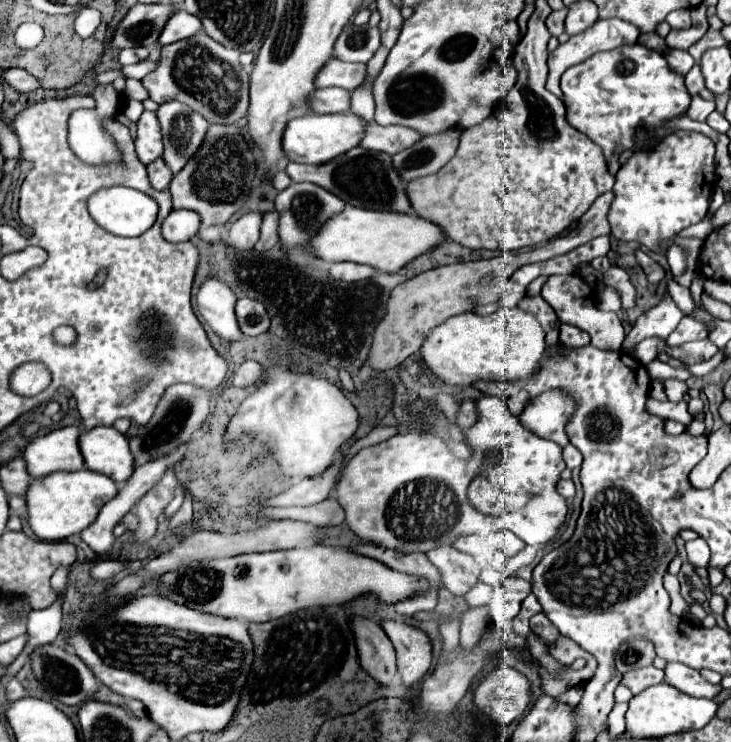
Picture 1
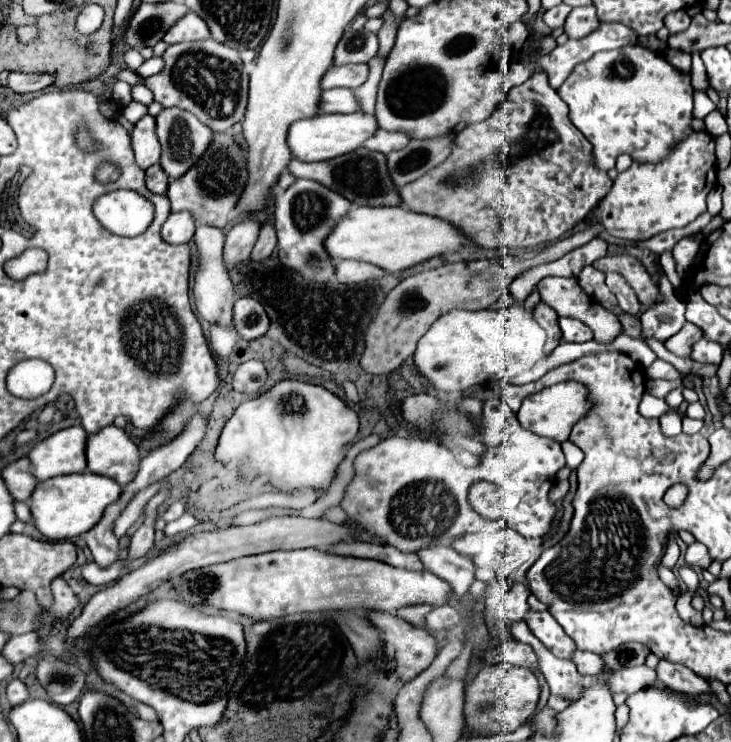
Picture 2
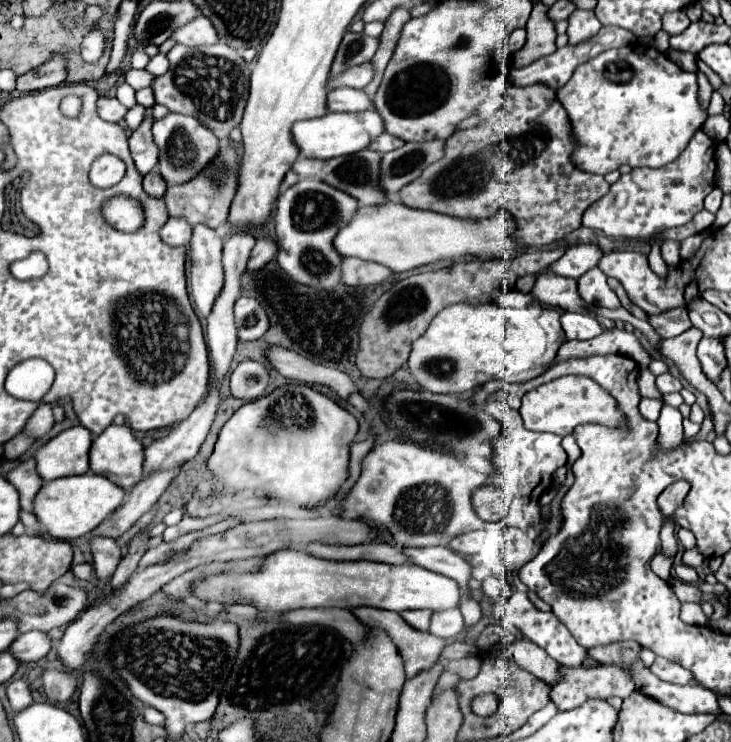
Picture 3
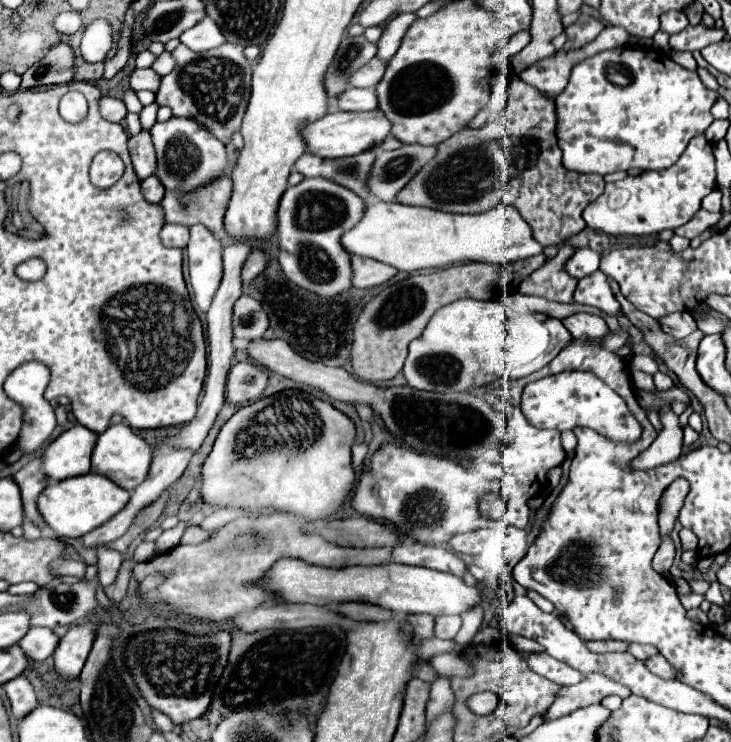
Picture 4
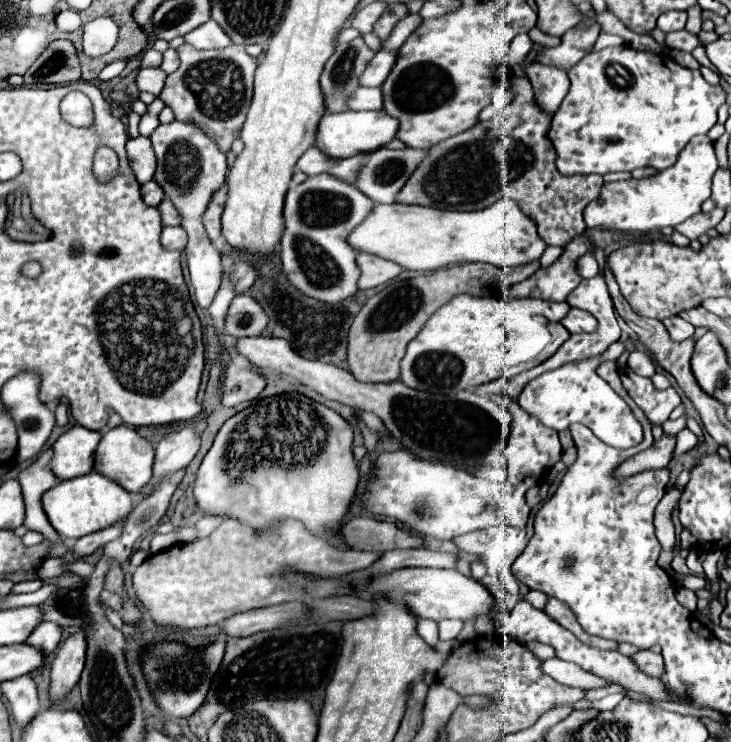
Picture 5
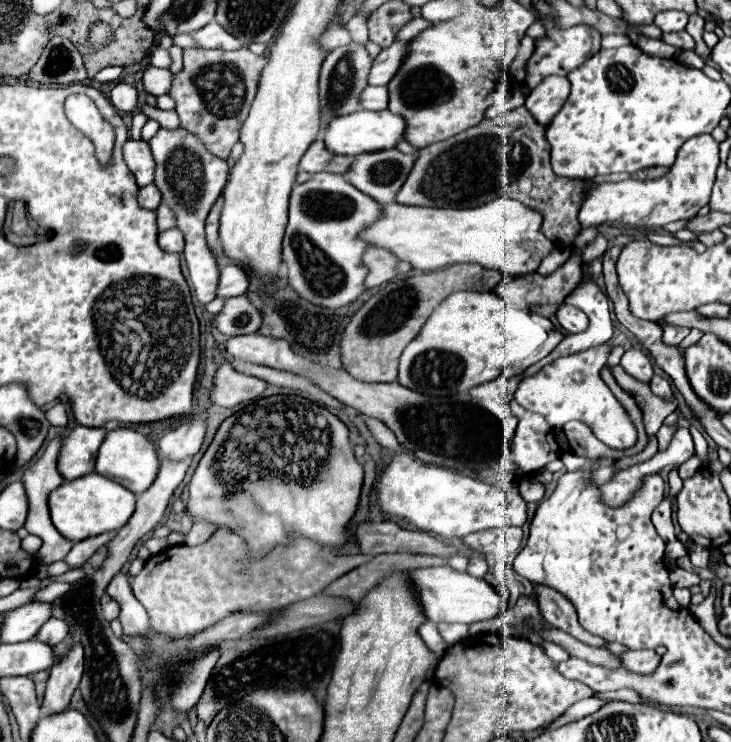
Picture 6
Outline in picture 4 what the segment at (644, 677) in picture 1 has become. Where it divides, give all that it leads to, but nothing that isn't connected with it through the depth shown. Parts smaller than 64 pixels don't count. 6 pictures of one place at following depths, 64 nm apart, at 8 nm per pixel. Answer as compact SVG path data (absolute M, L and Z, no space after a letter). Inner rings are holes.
M586 674L586 680L582 684L562 688L562 692L558 694L558 700L554 700L554 704L548 708L544 722L552 722L564 714L574 712L576 708L596 704L610 694L618 694L620 698L626 698L630 690L618 682L612 682L602 674Z

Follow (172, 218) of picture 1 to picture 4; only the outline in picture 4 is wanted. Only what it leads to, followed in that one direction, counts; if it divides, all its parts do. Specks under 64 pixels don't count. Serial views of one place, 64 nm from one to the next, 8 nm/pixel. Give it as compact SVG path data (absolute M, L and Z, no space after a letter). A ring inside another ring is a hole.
M166 224L160 232L162 244L166 244L168 248L186 248L188 244L188 226L182 224Z

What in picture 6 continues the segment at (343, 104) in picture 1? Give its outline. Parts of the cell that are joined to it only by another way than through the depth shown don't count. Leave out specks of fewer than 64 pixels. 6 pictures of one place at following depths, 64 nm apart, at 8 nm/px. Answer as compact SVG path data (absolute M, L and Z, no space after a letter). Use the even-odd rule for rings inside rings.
M368 86L366 92L362 92L362 108L386 110L388 108L388 88L386 86Z

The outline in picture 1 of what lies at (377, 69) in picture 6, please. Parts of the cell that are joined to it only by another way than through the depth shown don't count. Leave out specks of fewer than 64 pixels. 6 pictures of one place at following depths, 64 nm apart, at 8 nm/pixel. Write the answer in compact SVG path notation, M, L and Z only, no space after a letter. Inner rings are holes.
M330 58L316 76L316 88L340 86L352 92L364 82L364 78L366 78L366 64L352 64L342 62L338 58Z

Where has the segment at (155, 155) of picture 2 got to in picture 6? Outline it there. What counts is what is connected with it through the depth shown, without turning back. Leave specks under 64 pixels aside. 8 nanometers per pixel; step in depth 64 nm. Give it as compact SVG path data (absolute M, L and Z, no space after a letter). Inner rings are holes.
M126 140L122 146L124 162L134 174L138 186L148 186L154 180L154 158L150 156L150 146L144 140Z

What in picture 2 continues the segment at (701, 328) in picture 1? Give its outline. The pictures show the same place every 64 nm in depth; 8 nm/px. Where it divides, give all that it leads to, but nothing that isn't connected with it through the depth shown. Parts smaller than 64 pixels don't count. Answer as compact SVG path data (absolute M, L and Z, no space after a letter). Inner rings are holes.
M686 324L686 328L682 328L678 334L674 334L670 340L666 340L664 342L664 346L672 352L672 354L676 354L676 356L680 356L680 358L690 358L690 352L692 352L692 344L698 340L698 338L702 338L702 330L698 328L698 326L694 326L694 324Z

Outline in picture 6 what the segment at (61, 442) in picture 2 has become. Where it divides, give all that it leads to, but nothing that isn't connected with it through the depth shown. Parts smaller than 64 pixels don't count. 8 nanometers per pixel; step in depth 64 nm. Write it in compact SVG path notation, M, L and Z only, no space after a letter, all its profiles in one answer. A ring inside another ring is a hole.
M76 426L74 430L70 430L62 442L58 456L58 472L66 480L76 480L94 472L94 460L102 438L106 438L104 428Z

